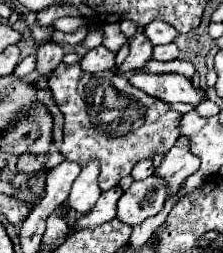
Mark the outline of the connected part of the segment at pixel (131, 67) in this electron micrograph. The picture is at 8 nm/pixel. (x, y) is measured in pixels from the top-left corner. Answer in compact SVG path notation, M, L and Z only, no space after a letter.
M137 32L131 40L129 40L129 56L125 58L125 62L117 68L119 74L125 74L125 72L137 72L137 70L143 70L145 62L151 60L151 54L153 54L153 46L151 42L147 40L147 36L143 32Z

